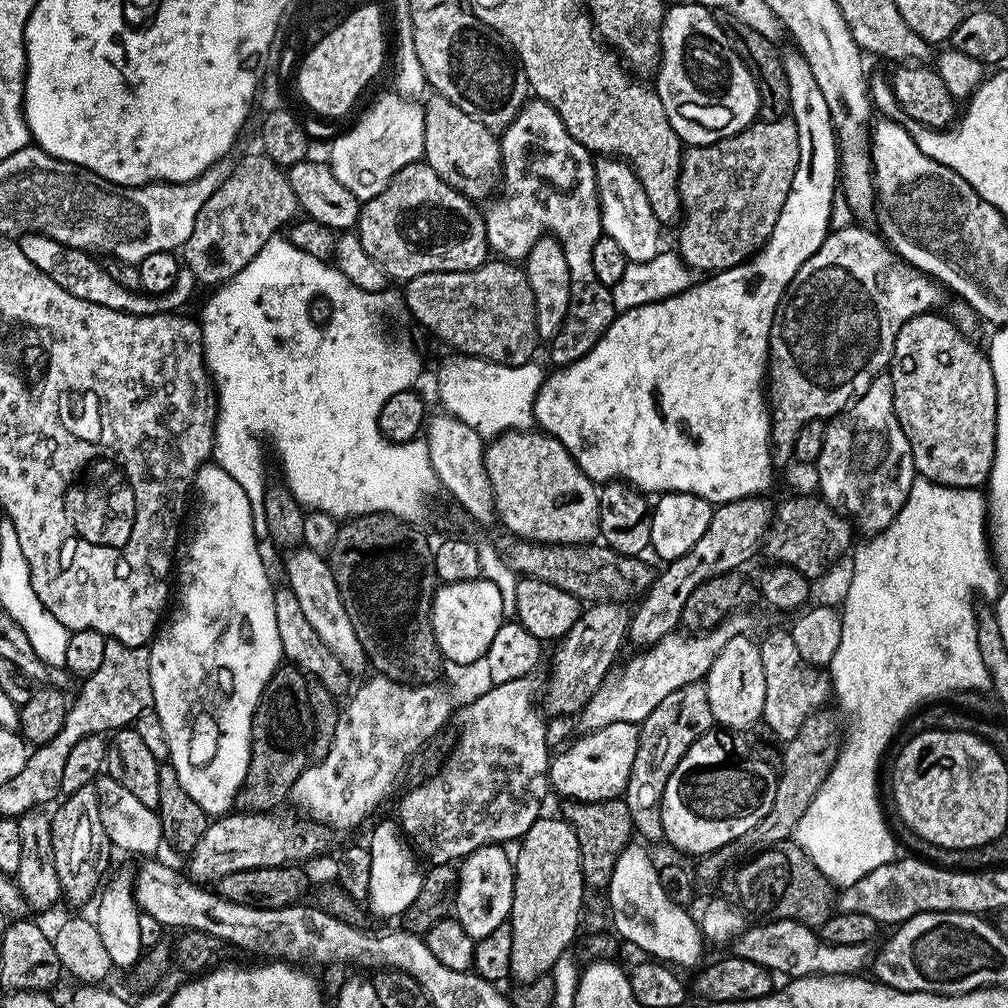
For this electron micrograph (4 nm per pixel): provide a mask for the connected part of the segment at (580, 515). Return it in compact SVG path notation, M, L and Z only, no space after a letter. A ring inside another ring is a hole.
M503 432L487 441L484 449L484 465L492 487L492 497L499 523L504 523L509 533L543 544L591 545L600 535L598 522L598 498L600 488L574 462L572 455L547 432Z

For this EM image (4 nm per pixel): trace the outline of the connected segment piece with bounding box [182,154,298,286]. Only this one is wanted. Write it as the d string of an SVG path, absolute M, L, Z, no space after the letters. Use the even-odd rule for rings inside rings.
M263 154L237 159L226 182L206 198L206 206L202 206L194 230L182 249L183 263L201 285L226 284L295 216L298 216L298 205L285 169Z

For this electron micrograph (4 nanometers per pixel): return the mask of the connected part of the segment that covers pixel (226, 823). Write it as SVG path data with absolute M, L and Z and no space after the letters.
M236 810L213 819L194 850L187 853L186 875L195 884L215 885L226 874L255 868L283 868L308 860L328 848L329 829L319 822L296 825L272 812Z

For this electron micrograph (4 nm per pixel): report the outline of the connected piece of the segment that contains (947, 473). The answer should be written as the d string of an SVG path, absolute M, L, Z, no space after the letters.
M935 311L910 318L898 330L890 375L894 386L894 414L910 442L912 461L917 473L925 480L945 484L948 488L975 488L987 485L994 462L996 445L996 387L994 370L987 355L968 341L955 323Z

